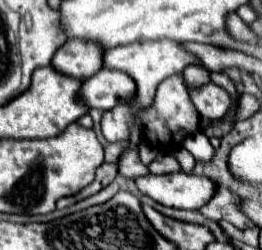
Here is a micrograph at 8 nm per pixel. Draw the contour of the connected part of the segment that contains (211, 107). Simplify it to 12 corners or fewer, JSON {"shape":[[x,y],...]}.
{"shape":[[213,82],[189,88],[199,114],[223,118],[231,96]]}

